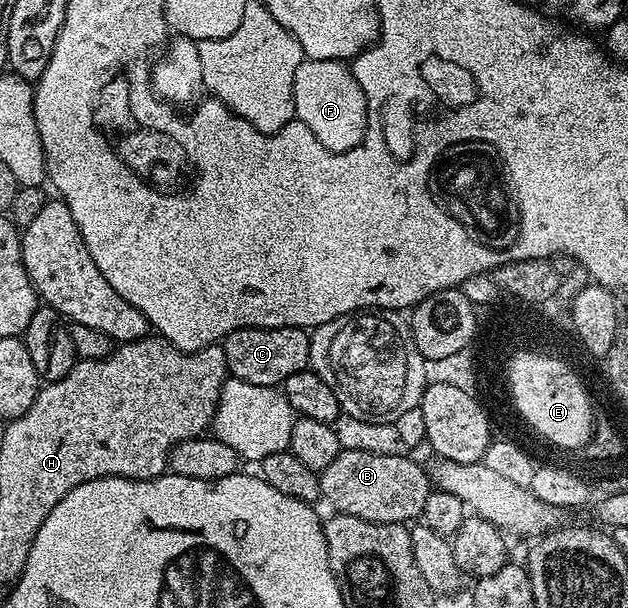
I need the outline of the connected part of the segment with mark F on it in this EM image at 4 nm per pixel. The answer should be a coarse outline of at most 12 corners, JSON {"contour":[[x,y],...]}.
{"contour":[[305,58],[294,117],[328,151],[361,144],[366,93],[346,63]]}

